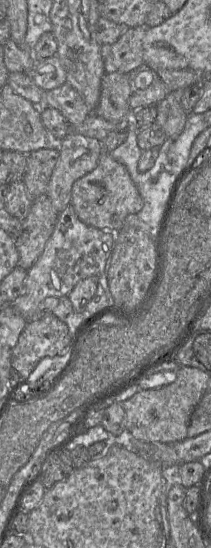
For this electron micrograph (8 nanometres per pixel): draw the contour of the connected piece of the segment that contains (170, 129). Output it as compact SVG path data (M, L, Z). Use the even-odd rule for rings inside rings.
M184 89L169 91L157 105L155 124L159 125L168 138L177 137L184 129L188 114L181 105Z

